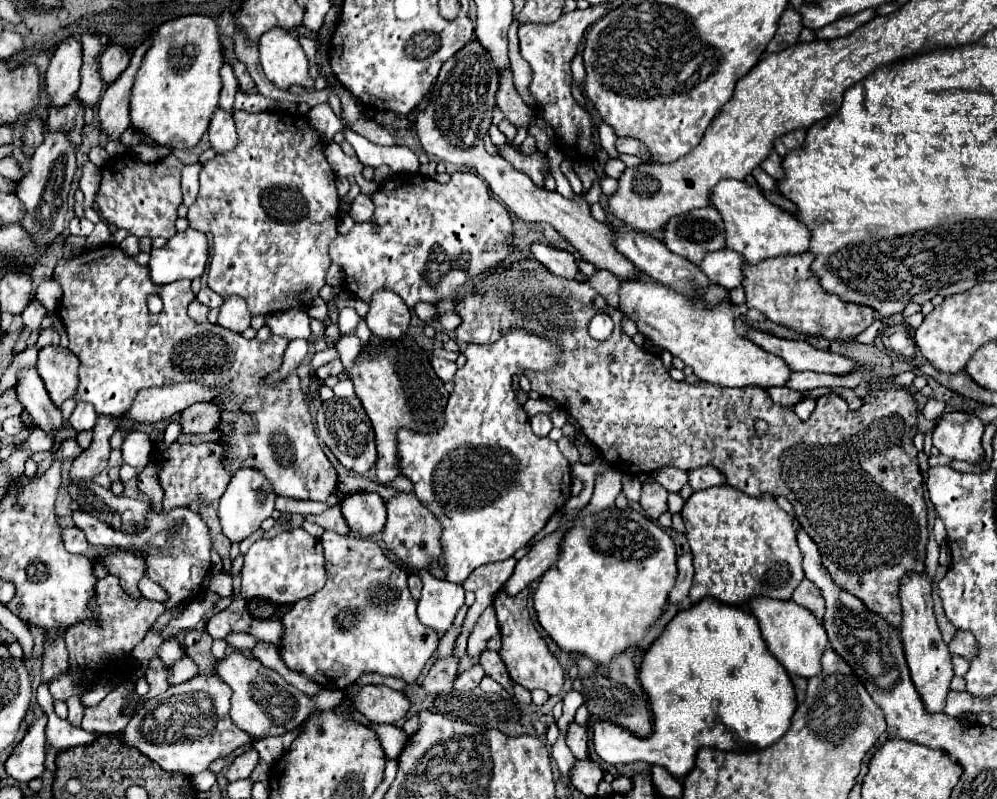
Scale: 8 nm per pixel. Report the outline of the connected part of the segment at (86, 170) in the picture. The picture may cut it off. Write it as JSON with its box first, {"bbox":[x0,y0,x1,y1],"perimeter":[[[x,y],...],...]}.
{"bbox":[79,164,101,222],"perimeter":[[[91,164],[83,166],[83,176],[81,176],[79,188],[85,194],[85,218],[89,218],[91,222],[99,222],[101,218],[93,208],[95,194],[97,194],[97,188],[99,188],[99,168],[97,166],[91,166]]]}

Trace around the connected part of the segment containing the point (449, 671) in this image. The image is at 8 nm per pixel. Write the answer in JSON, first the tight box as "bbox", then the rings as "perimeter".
{"bbox":[421,656,457,694],"perimeter":[[[447,656],[439,662],[435,662],[431,666],[431,670],[427,672],[421,688],[427,694],[441,694],[441,692],[451,692],[453,688],[453,680],[457,676],[457,660]]]}

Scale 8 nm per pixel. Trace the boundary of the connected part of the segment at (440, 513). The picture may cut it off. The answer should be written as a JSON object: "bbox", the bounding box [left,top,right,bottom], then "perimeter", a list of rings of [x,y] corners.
{"bbox":[399,328,571,584],"perimeter":[[[509,328],[509,332],[505,336],[501,336],[497,342],[493,344],[467,344],[465,348],[465,356],[467,356],[467,364],[457,370],[455,374],[455,390],[449,396],[447,408],[445,408],[445,426],[431,432],[431,434],[417,434],[417,432],[409,432],[409,430],[401,430],[399,432],[399,466],[405,472],[405,476],[415,484],[415,496],[429,508],[433,510],[433,514],[439,518],[439,522],[443,524],[443,534],[441,534],[441,542],[443,542],[443,558],[441,558],[441,566],[447,572],[447,580],[461,584],[475,568],[489,564],[489,562],[499,562],[499,560],[507,560],[511,556],[517,554],[517,550],[521,550],[523,546],[529,544],[529,540],[539,534],[547,520],[557,512],[557,508],[563,508],[565,502],[571,496],[571,466],[567,462],[567,458],[559,452],[557,444],[551,442],[549,438],[539,438],[533,434],[531,426],[529,426],[529,418],[525,416],[523,408],[519,406],[519,402],[515,400],[515,394],[512,389],[512,377],[519,375],[527,368],[532,371],[545,371],[545,368],[553,368],[553,364],[557,364],[557,360],[561,358],[563,352],[563,344],[561,340],[549,340],[545,336],[539,336],[535,332],[529,332],[525,328]]]}

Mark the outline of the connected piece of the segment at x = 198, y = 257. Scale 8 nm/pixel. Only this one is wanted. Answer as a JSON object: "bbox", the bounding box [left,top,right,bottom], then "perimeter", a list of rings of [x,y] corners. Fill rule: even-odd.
{"bbox":[151,228,209,284],"perimeter":[[[191,228],[177,232],[163,248],[151,250],[151,280],[155,284],[169,284],[181,278],[195,280],[205,270],[207,254],[209,246],[205,234]]]}

